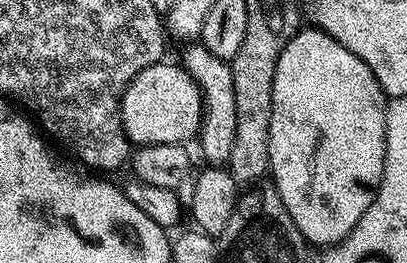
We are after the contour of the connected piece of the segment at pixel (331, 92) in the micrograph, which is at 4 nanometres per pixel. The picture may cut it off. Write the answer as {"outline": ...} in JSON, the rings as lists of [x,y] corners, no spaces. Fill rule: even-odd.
{"outline":[[[299,30],[298,34],[293,35],[288,41],[284,53],[280,53],[280,61],[276,65],[276,77],[272,81],[272,121],[270,122],[270,140],[268,141],[268,153],[270,154],[268,175],[284,201],[284,209],[288,209],[292,221],[296,221],[302,238],[307,244],[326,243],[325,245],[332,245],[336,243],[356,225],[356,221],[360,221],[360,217],[364,215],[368,205],[372,205],[384,173],[387,106],[388,97],[382,92],[382,86],[376,81],[372,69],[368,69],[368,65],[364,61],[360,61],[360,57],[356,57],[356,53],[348,53],[348,49],[344,49],[344,45],[340,45],[335,39],[323,34],[320,30]]]}

